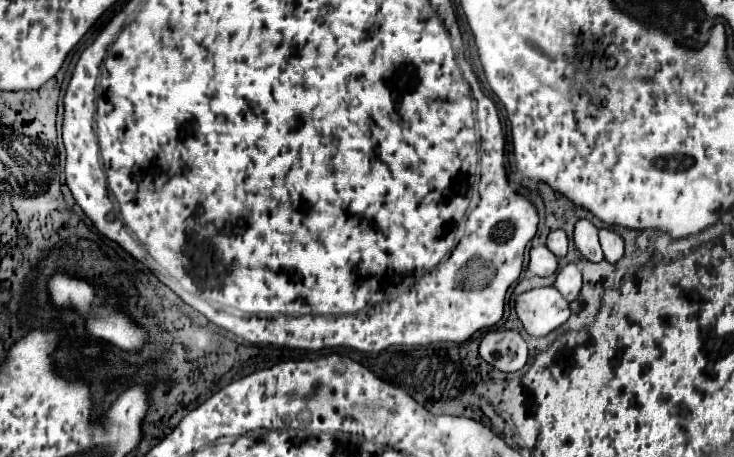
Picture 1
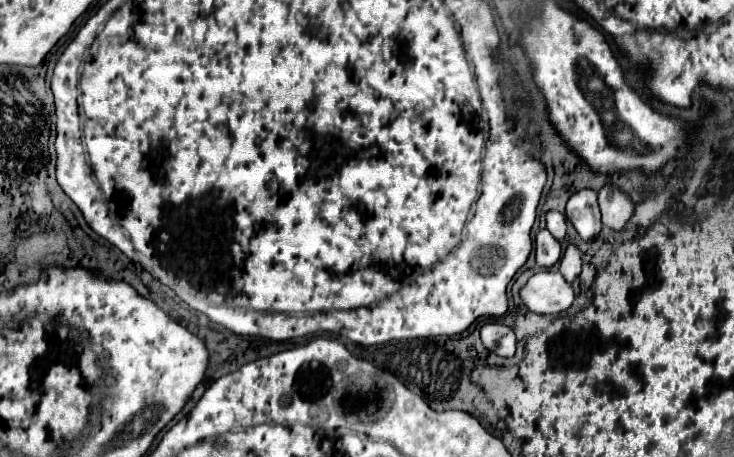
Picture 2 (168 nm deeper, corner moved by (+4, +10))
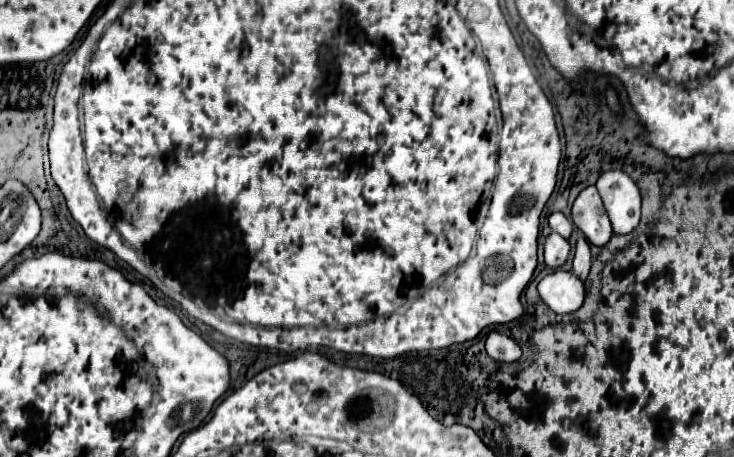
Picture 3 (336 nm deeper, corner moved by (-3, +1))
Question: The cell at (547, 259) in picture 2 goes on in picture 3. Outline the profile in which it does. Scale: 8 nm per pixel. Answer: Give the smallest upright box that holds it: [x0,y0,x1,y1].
[545,233,569,269]

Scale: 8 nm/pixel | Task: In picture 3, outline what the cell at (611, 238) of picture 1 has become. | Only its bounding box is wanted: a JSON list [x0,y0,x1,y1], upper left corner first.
[595,171,641,233]

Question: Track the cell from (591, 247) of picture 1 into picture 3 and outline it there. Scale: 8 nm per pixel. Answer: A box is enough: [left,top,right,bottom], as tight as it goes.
[571,187,613,247]

